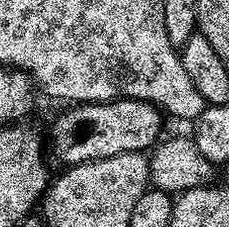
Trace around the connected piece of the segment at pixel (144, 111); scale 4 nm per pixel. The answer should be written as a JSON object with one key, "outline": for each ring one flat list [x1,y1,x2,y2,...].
{"outline":[[118,97,115,101,74,103,54,121,48,145,54,148,62,167,83,165,86,161,112,159,112,155,153,150,163,136,164,114,150,101]]}

